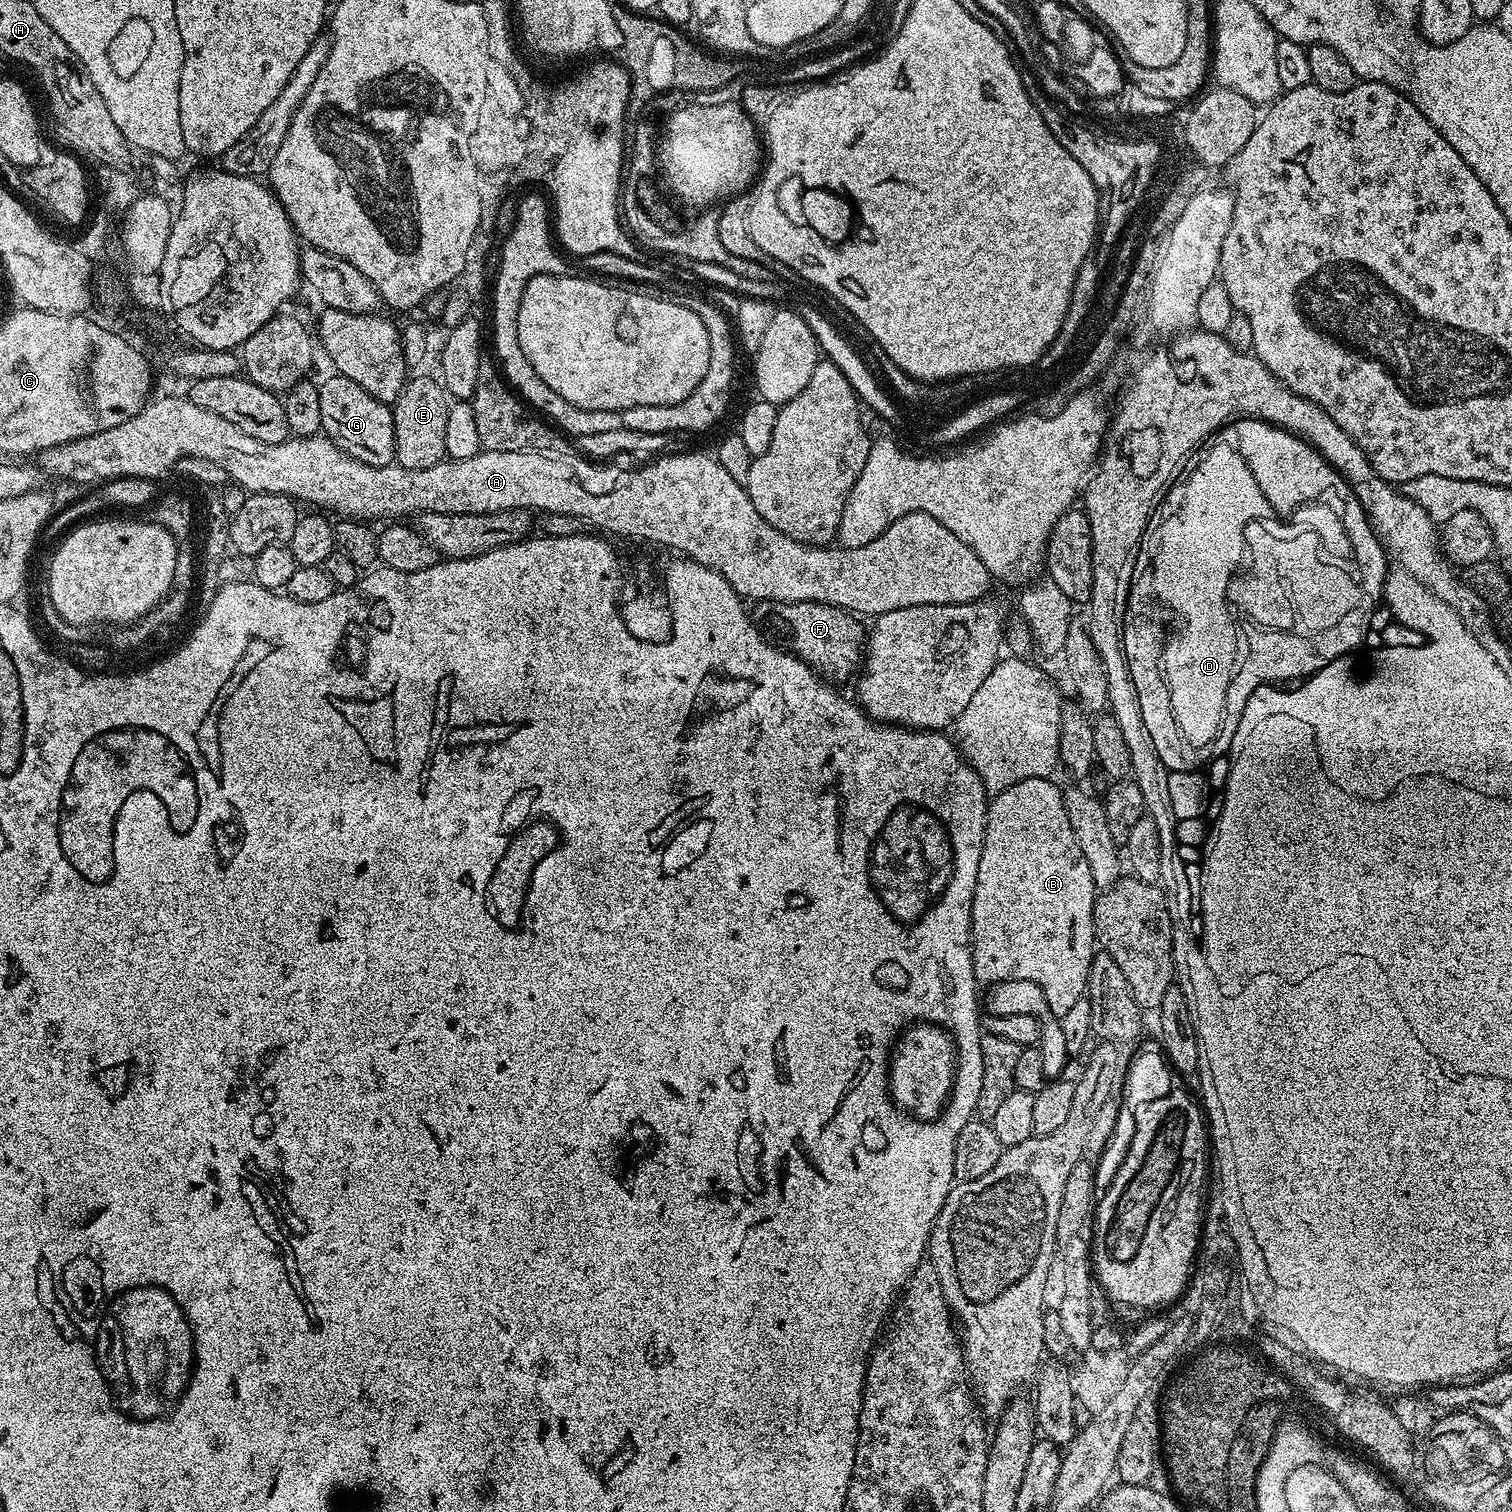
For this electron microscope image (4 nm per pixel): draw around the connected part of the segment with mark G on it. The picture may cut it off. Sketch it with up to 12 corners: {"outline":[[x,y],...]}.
{"outline":[[339,374],[319,381],[322,432],[370,466],[396,459],[391,407]]}

